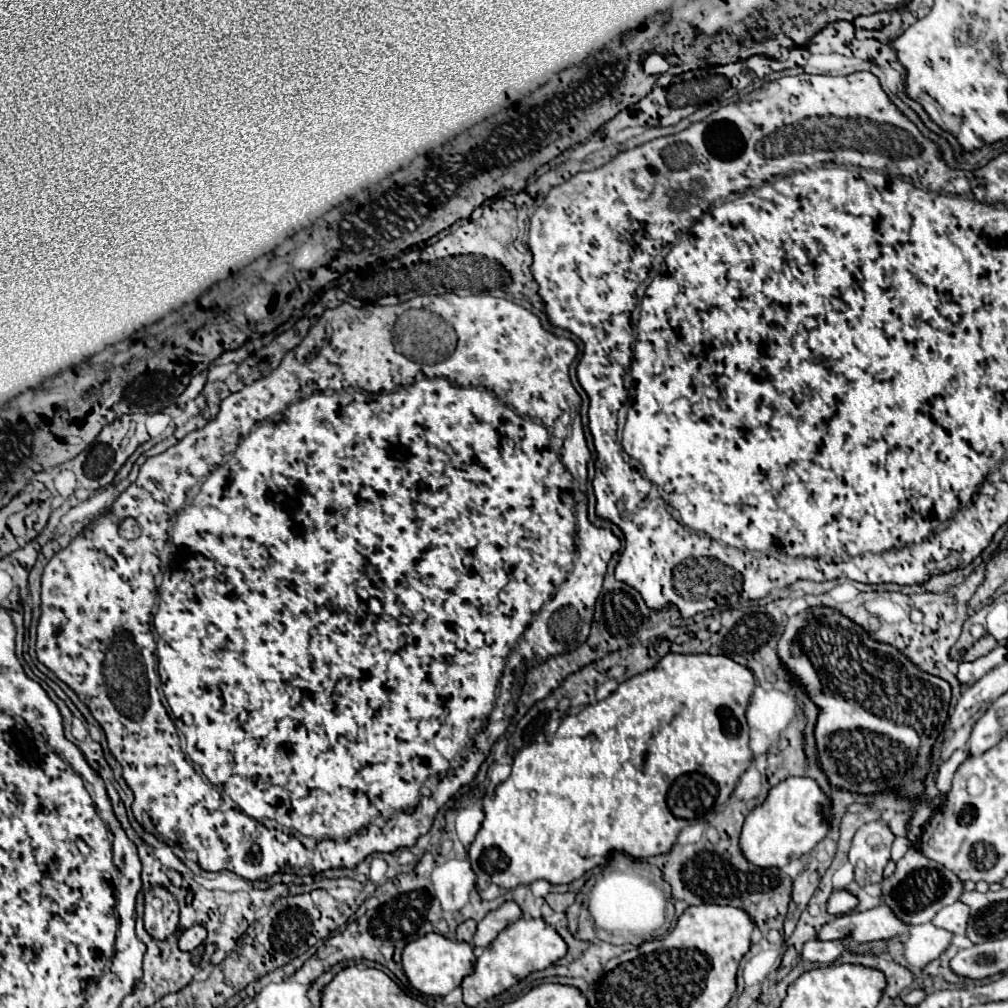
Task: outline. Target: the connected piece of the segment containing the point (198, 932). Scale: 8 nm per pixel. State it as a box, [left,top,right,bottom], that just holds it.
[179,925,207,951]

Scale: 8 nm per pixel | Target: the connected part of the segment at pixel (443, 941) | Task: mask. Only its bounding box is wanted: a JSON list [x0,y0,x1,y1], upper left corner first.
[403,933,475,997]

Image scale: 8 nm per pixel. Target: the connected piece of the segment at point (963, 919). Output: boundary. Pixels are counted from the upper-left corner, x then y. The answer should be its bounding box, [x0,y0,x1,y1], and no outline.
[933,903,969,935]

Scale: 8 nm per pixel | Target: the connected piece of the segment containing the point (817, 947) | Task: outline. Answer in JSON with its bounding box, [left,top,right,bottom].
[803,935,853,963]

